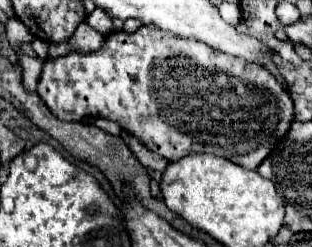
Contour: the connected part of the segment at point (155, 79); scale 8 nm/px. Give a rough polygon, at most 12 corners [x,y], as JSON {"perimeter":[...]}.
{"perimeter":[[141,26],[45,60],[59,120],[257,170],[293,102],[253,62]]}

